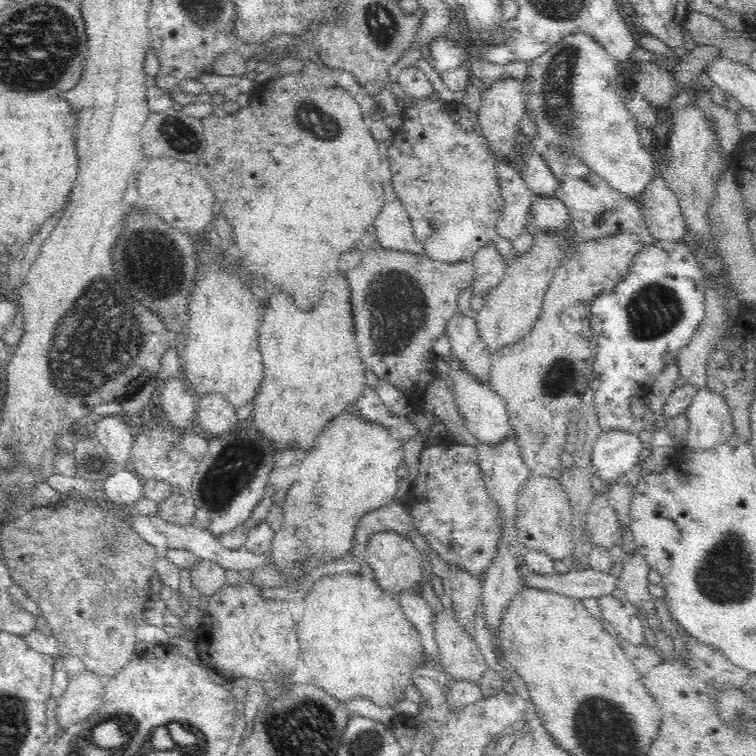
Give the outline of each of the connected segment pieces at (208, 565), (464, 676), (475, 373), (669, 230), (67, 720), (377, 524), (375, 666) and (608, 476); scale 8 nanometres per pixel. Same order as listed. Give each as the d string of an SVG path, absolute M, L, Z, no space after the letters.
M198 559L198 564L192 568L190 573L195 594L204 597L211 597L220 588L228 584L224 577L225 568L212 560Z
M453 607L444 608L435 614L433 629L441 665L456 684L480 684L482 675L489 666L480 653L474 636L470 636L455 619Z
M457 311L455 317L447 322L445 330L452 343L453 358L459 360L475 380L488 385L493 354L480 338L476 321Z
M663 176L650 180L638 203L653 237L658 241L682 240L687 230L685 220L678 197L668 188Z
M84 669L71 676L66 690L59 696L55 709L60 737L65 730L96 713L103 701L103 691L99 678L94 672Z
M395 501L372 512L366 512L358 522L354 539L357 546L364 547L374 534L393 531L405 537L413 530L415 526L412 515L399 501Z
M344 572L315 580L314 586L309 588L306 612L294 631L300 638L300 648L312 676L330 696L338 700L362 696L378 706L394 706L404 700L404 690L410 686L412 670L424 662L425 648L421 634L406 620L396 598L380 588L374 579Z
M602 432L592 451L595 475L606 483L624 481L624 476L641 462L642 449L642 442L636 434Z

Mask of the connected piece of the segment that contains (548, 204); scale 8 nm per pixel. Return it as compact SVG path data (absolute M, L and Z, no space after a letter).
M534 195L529 212L532 213L535 222L542 230L562 231L571 220L566 205L559 199L556 199L556 196Z

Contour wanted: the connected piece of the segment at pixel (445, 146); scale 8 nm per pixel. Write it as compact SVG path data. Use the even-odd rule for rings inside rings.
M418 67L397 71L397 82L408 96L415 98L415 103L402 113L402 125L394 131L394 138L384 147L394 190L412 218L415 239L424 247L425 256L445 263L470 263L479 248L495 242L499 237L496 223L504 205L494 162L482 164L484 160L490 160L490 154L478 113L470 111L462 103L432 98L432 84Z

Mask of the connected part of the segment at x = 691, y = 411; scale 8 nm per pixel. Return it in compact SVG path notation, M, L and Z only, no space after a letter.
M700 388L685 411L690 421L687 438L679 447L687 452L726 444L735 434L729 406L711 388Z

